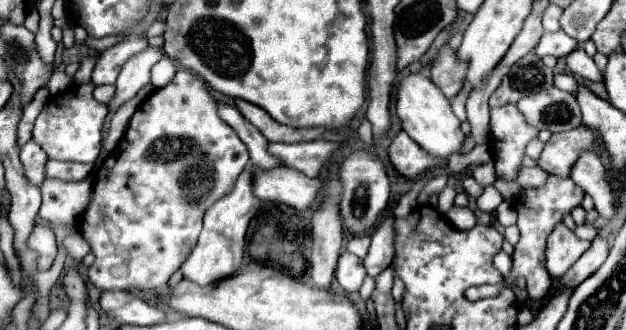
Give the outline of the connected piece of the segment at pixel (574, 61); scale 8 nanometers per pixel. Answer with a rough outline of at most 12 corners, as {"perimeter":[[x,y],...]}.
{"perimeter":[[583,47],[565,61],[573,73],[601,81],[601,71]]}

